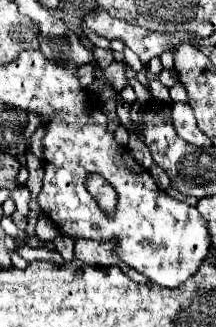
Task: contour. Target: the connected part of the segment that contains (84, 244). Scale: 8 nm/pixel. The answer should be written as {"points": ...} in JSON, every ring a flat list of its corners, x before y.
{"points":[[80,239,76,241,74,245,74,255,78,261,82,263,88,263,88,265,118,265,128,277,132,277,132,281,138,281,138,283,148,283,148,279,142,275,142,273,134,273,132,267,124,265,120,259,116,257,108,257,112,255,108,249,110,245,106,241,90,241,90,239]]}

